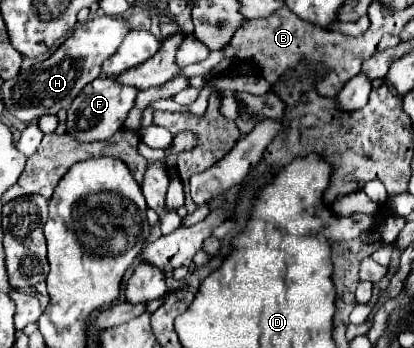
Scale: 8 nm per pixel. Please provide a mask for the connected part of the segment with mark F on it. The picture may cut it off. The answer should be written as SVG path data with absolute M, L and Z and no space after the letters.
M99 77L95 83L89 83L81 93L75 103L67 109L67 135L71 135L79 143L91 143L91 141L105 141L109 139L115 131L121 129L125 117L129 115L133 103L135 103L137 91L135 87L121 85L119 81L111 77Z

